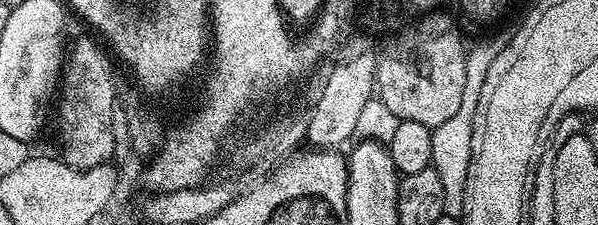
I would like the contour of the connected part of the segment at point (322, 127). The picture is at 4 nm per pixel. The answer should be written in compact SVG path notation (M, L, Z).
M354 52L330 72L314 109L308 112L306 140L315 149L338 150L346 139L350 140L359 121L360 110L376 92L376 56L372 52Z

